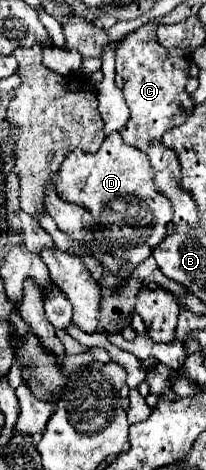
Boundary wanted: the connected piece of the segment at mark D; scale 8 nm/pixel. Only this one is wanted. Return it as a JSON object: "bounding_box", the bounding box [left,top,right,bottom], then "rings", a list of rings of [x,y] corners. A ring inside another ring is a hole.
{"bounding_box":[55,131,173,269],"rings":[[[115,131],[107,135],[97,153],[71,151],[55,177],[55,189],[65,201],[85,207],[99,229],[119,229],[119,235],[95,235],[103,253],[127,259],[127,269],[145,261],[151,251],[163,241],[167,225],[173,219],[169,199],[155,189],[153,169],[149,159],[139,149],[125,145],[121,135]]]}

